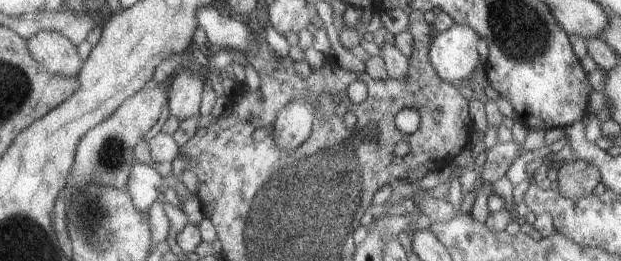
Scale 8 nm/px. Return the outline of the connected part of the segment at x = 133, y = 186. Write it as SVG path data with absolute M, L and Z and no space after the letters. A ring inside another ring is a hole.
M138 161L132 165L131 179L127 185L127 191L132 197L134 207L140 213L148 213L152 203L161 198L160 194L164 191L162 175L156 171L154 163L146 165Z

